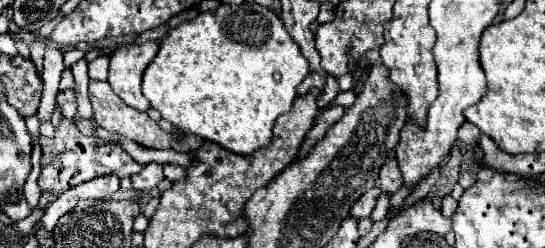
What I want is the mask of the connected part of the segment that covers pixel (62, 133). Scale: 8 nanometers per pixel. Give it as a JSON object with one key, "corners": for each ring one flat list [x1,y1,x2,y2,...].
{"corners":[[61,120,55,138,39,138,43,156,41,156,41,176,39,176,39,186,43,192,53,192,55,196,67,188,73,188,77,184,83,184,87,180,93,180,97,176,105,174,117,174,119,178,133,176,143,166,135,162,117,142,107,142,99,140,93,136,83,136,77,126,71,120]]}

